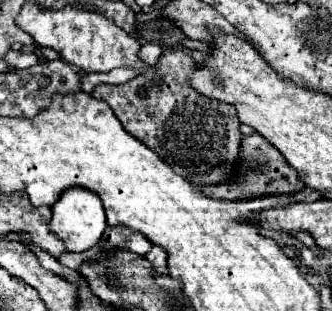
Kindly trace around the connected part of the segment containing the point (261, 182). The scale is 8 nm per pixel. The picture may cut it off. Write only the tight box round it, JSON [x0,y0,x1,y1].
[200,133,304,199]

